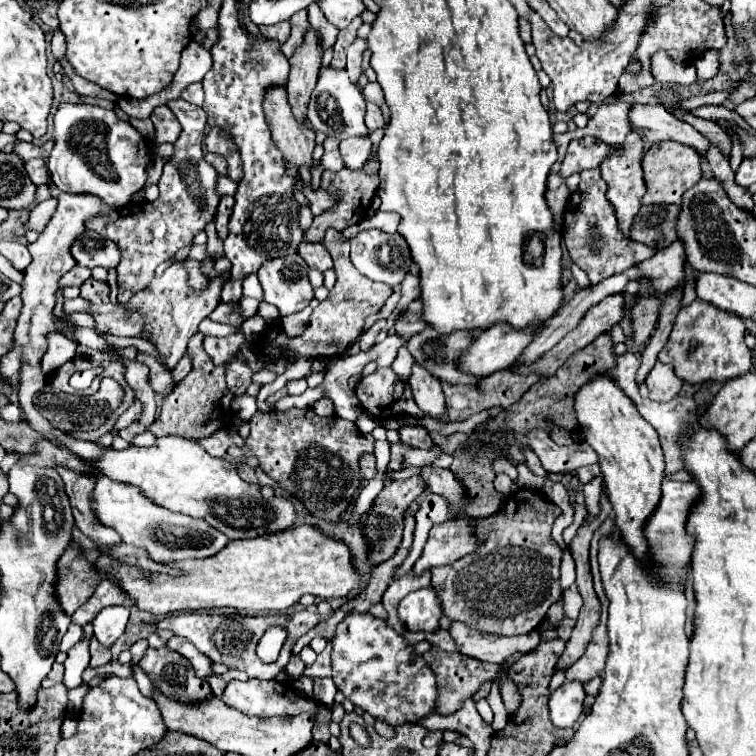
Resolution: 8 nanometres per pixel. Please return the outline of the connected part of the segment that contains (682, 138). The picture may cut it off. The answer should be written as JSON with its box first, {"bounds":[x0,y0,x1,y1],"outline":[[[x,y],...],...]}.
{"bounds":[630,104,710,158],"outline":[[[634,104],[634,108],[630,110],[630,122],[632,130],[638,132],[644,142],[674,140],[694,148],[702,158],[710,148],[710,140],[704,134],[668,114],[666,108],[662,108],[660,104]]]}

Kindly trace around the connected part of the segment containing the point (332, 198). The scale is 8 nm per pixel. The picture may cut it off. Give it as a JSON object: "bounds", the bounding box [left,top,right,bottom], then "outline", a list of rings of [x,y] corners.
{"bounds":[302,182,338,216],"outline":[[[302,182],[302,194],[312,202],[312,206],[310,206],[310,210],[312,210],[312,214],[314,216],[318,216],[318,214],[324,214],[326,210],[330,210],[330,208],[334,208],[334,204],[338,202],[338,196],[336,194],[332,194],[332,192],[326,192],[326,190],[314,190],[314,188],[310,188],[310,186],[306,186],[304,182]]]}

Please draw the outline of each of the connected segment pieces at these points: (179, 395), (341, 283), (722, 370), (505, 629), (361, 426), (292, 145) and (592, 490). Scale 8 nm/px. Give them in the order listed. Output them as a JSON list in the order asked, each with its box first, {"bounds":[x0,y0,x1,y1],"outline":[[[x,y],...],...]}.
[{"bounds":[148,332,238,440],"outline":[[[196,332],[190,342],[188,342],[188,350],[186,354],[192,358],[192,370],[186,374],[186,378],[174,388],[172,396],[166,398],[166,402],[162,404],[162,410],[158,414],[158,418],[154,420],[154,424],[148,428],[156,438],[158,436],[168,436],[168,434],[182,434],[186,438],[194,438],[194,440],[202,440],[212,436],[214,432],[226,428],[230,424],[230,404],[232,404],[232,392],[226,388],[226,380],[224,380],[224,372],[226,372],[226,364],[234,358],[238,358],[238,354],[232,354],[224,364],[216,366],[212,362],[212,358],[206,354],[204,346],[202,346],[202,334]]]},{"bounds":[266,228,392,366],"outline":[[[330,228],[326,230],[323,241],[324,246],[330,253],[333,260],[333,267],[337,276],[334,288],[330,290],[328,298],[324,302],[318,304],[318,308],[312,312],[310,322],[306,326],[306,330],[302,332],[302,336],[298,338],[288,338],[282,330],[272,328],[266,334],[266,340],[270,340],[272,348],[266,352],[266,356],[282,356],[286,360],[286,366],[292,364],[296,358],[306,356],[306,358],[332,358],[338,354],[344,354],[346,348],[356,340],[356,336],[362,332],[362,324],[364,318],[370,314],[376,314],[386,298],[392,294],[392,288],[382,284],[382,282],[374,282],[368,280],[366,276],[362,276],[354,264],[350,262],[350,244],[342,232]]]},{"bounds":[658,300,752,384],"outline":[[[694,300],[688,308],[678,312],[674,330],[668,338],[668,344],[660,352],[658,360],[674,366],[680,380],[692,380],[686,384],[706,384],[706,382],[728,382],[752,368],[752,352],[744,344],[744,322],[742,318],[714,308],[702,300]]]},{"bounds":[432,490,562,636],"outline":[[[518,490],[514,496],[508,498],[502,512],[490,516],[488,520],[482,520],[482,532],[486,532],[486,542],[482,542],[482,548],[478,548],[474,556],[464,556],[462,560],[456,560],[448,566],[436,566],[432,572],[432,586],[438,592],[444,616],[474,626],[478,630],[498,632],[502,636],[518,636],[532,632],[544,620],[548,608],[562,598],[562,550],[550,536],[552,524],[560,514],[562,510],[550,500],[544,500],[540,494],[532,490]]]},{"bounds":[356,412,380,434],"outline":[[[362,412],[360,418],[356,420],[356,424],[358,424],[358,430],[360,430],[362,434],[368,434],[368,432],[372,432],[372,430],[380,424],[380,420],[374,418],[374,416],[368,414],[368,412]]]},{"bounds":[264,86,314,166],"outline":[[[270,86],[264,98],[264,114],[272,140],[286,156],[288,166],[312,166],[314,130],[296,122],[284,86]]]},{"bounds":[584,476,604,516],"outline":[[[598,476],[598,478],[594,478],[592,482],[588,482],[588,484],[584,486],[586,508],[588,508],[588,512],[590,512],[592,516],[598,512],[598,500],[600,500],[602,490],[604,490],[604,482],[602,482],[602,478],[600,478],[600,476]]]}]

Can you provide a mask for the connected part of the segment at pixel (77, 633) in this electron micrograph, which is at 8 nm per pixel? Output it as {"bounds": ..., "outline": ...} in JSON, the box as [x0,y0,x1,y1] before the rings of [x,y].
{"bounds":[60,624,82,652],"outline":[[[72,624],[72,626],[68,628],[68,632],[64,634],[62,642],[60,642],[60,650],[66,652],[66,650],[68,650],[70,646],[74,646],[74,642],[78,642],[80,638],[82,638],[82,628],[76,626],[76,624]]]}

